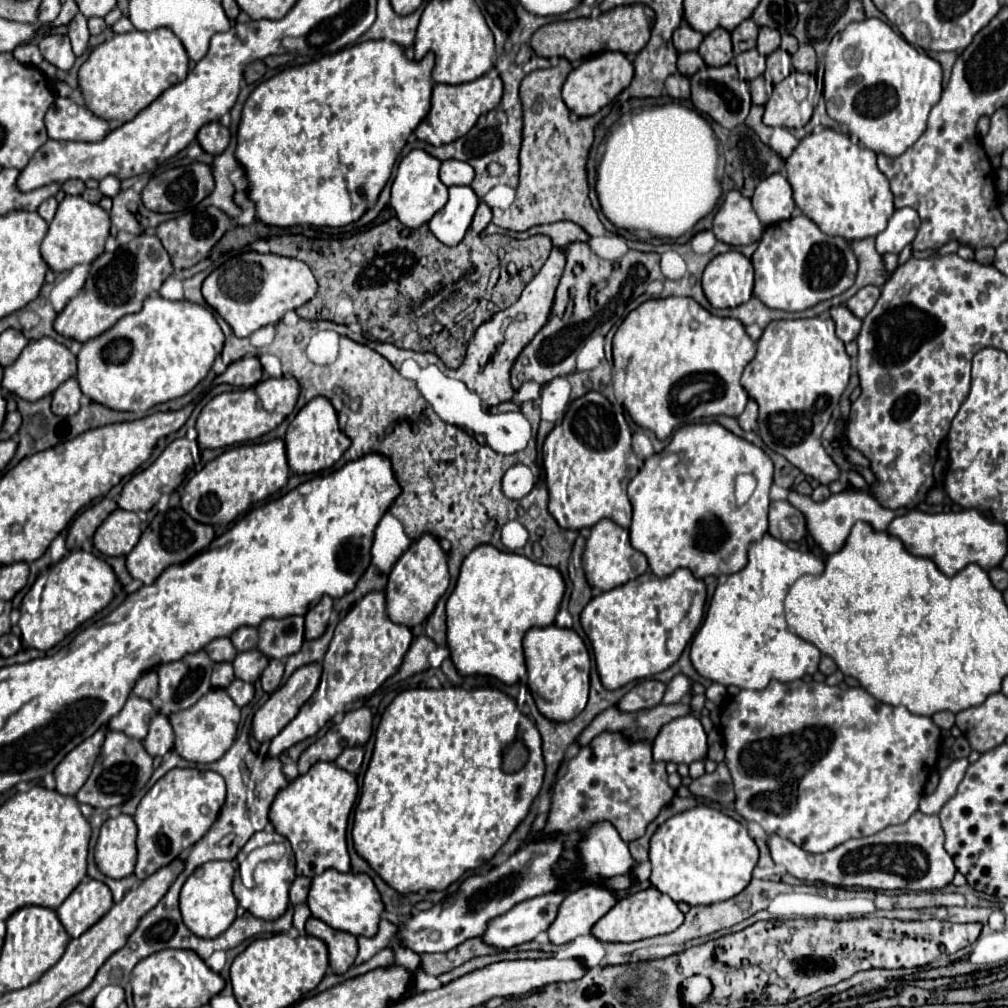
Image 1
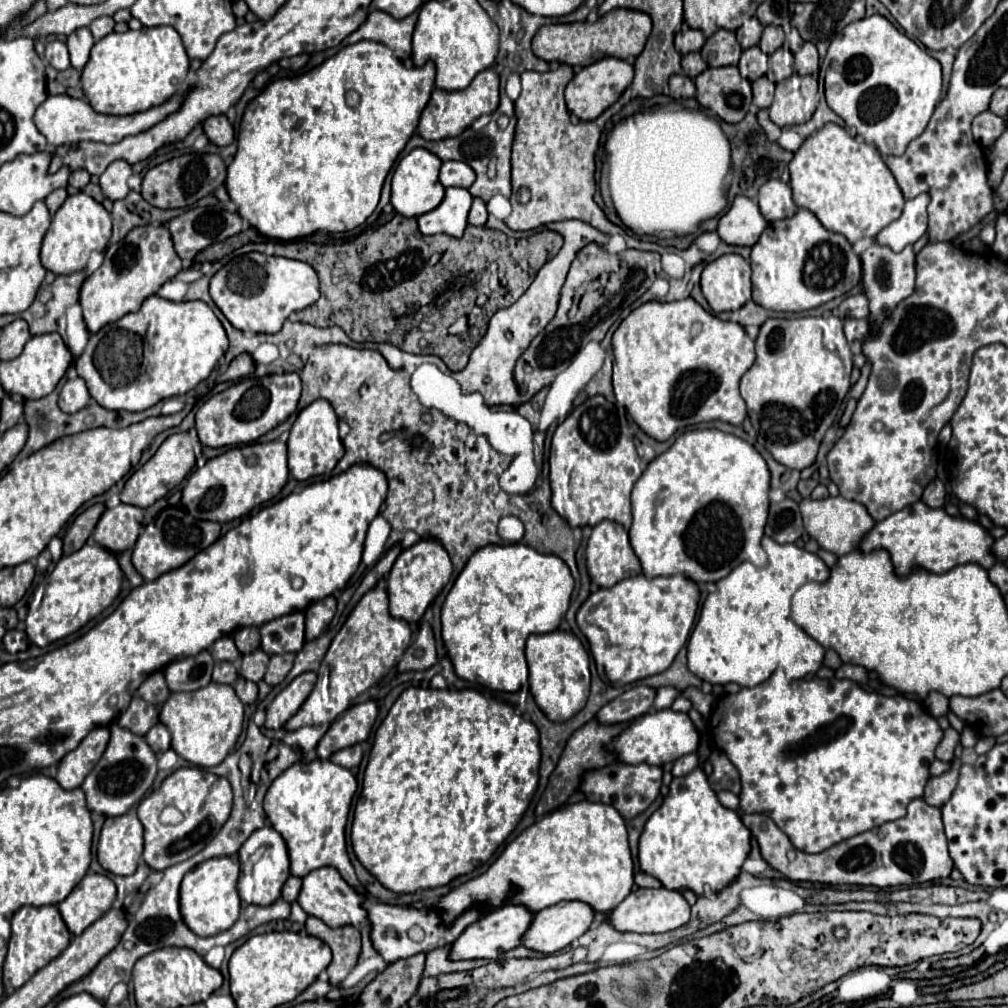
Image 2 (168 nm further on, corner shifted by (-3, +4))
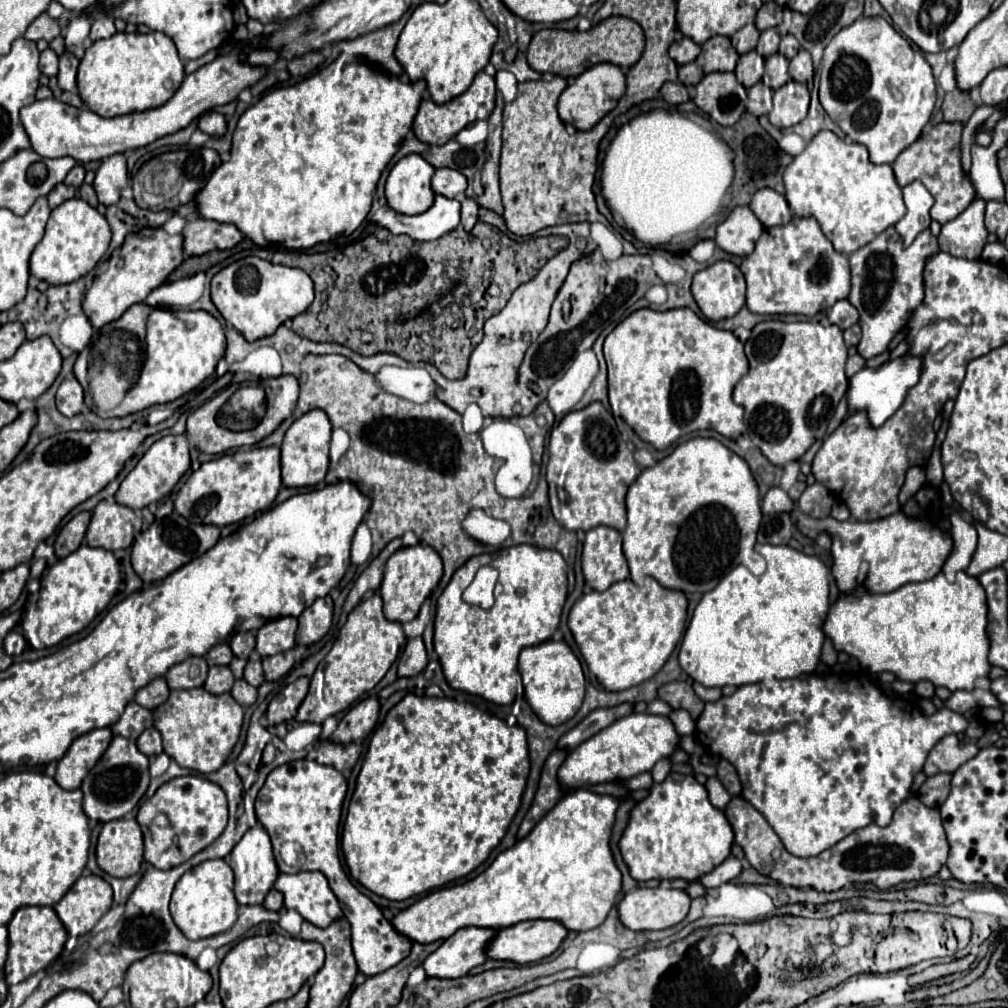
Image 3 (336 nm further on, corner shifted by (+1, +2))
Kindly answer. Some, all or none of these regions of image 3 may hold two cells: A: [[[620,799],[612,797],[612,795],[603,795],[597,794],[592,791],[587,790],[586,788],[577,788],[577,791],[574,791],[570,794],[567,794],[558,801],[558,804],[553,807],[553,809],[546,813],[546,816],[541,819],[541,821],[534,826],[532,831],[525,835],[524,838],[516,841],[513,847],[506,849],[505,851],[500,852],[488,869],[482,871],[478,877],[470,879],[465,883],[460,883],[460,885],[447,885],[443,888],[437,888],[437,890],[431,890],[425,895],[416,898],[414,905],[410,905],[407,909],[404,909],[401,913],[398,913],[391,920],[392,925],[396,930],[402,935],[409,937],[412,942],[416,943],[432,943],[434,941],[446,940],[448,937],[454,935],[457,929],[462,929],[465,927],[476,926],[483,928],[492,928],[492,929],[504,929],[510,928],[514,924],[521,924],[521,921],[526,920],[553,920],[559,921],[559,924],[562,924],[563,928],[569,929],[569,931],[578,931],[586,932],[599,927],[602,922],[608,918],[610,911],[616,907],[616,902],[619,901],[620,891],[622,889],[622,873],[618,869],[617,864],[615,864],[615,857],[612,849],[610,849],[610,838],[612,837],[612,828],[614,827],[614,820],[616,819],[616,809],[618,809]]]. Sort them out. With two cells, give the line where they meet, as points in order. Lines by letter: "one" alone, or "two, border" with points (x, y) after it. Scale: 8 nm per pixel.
A: one

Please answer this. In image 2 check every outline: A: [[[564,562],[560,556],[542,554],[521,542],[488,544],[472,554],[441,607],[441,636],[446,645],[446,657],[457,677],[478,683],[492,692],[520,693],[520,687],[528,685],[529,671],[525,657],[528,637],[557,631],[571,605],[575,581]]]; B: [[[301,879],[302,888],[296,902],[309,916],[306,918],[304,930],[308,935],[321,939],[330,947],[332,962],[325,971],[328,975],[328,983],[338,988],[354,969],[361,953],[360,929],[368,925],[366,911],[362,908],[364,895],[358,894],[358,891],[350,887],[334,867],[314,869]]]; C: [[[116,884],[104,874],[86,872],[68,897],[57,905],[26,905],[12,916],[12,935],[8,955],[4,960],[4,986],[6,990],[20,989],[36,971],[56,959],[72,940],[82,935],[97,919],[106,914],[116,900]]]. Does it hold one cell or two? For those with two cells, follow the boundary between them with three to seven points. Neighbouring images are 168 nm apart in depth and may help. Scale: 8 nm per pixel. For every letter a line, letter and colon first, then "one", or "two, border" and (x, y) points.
A: one
B: two, border (309, 916), (317, 916), (332, 927), (352, 924), (359, 929)
C: two, border (57, 906), (61, 919), (75, 937)

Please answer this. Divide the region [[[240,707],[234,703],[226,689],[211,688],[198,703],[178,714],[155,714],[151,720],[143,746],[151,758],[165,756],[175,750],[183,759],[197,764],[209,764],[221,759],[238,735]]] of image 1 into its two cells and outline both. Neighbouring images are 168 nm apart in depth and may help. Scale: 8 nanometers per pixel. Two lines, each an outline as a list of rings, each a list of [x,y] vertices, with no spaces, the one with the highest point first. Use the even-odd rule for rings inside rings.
[[[211,688],[198,703],[178,714],[168,716],[175,734],[174,750],[188,762],[209,764],[221,759],[238,735],[240,707],[226,689]]]
[[[155,714],[151,720],[147,737],[143,740],[143,746],[151,758],[165,756],[174,750],[175,734],[168,716]]]

